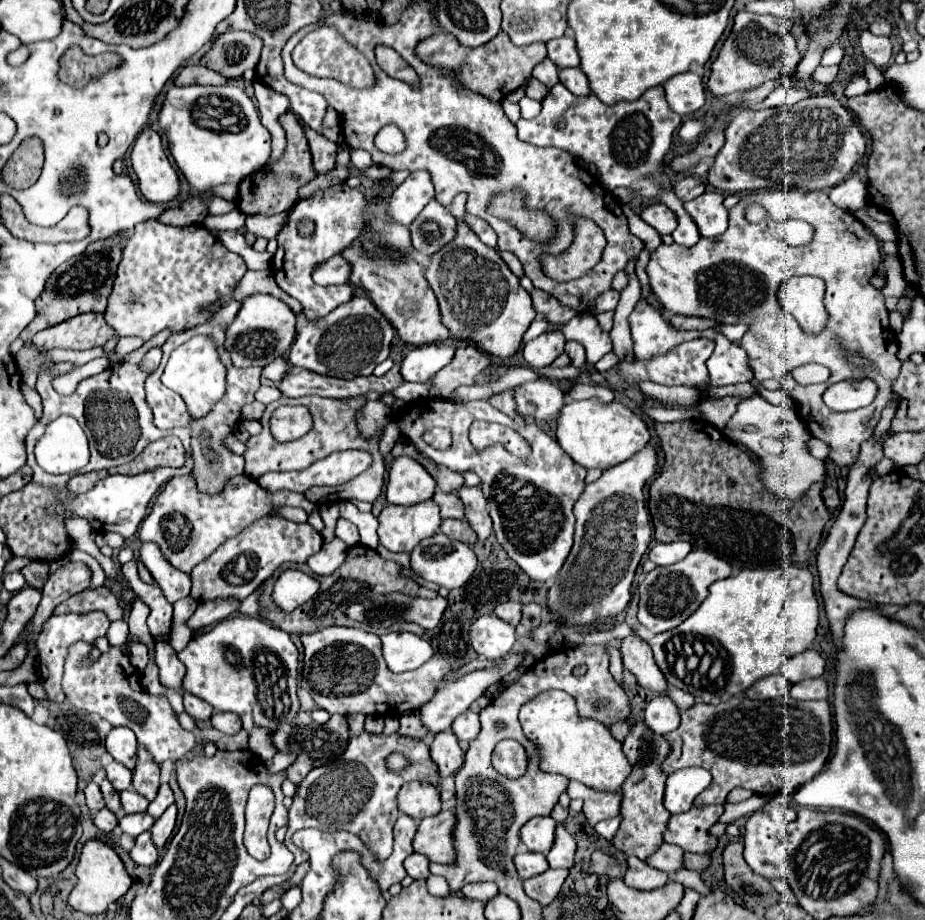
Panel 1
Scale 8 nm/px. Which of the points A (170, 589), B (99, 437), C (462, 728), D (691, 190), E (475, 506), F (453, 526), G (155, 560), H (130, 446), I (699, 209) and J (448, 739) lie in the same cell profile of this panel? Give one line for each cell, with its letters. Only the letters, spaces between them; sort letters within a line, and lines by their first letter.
A G
B H
C
D
E
F
I
J

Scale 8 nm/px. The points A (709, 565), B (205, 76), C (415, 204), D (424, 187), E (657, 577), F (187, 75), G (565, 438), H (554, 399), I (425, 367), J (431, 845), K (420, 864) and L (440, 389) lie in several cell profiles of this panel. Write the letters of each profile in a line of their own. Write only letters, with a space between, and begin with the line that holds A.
A E
B F
C D
G
H
I
J
K
L

